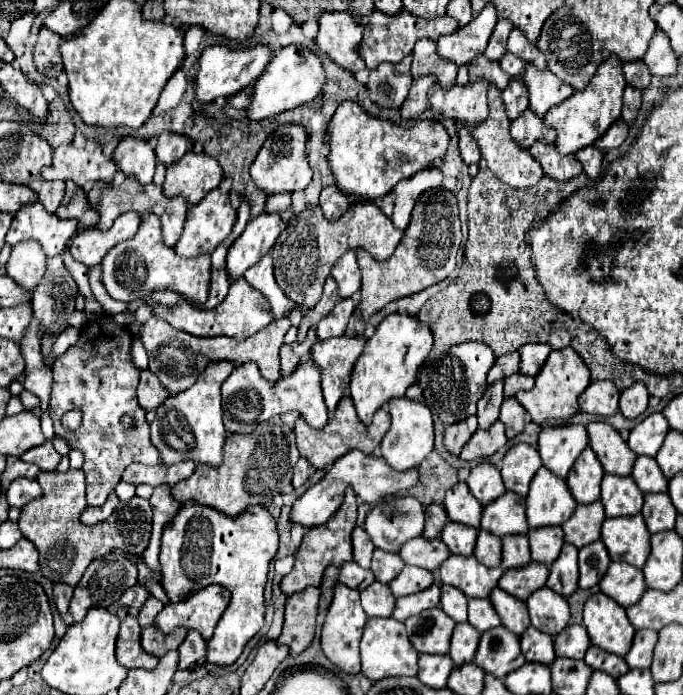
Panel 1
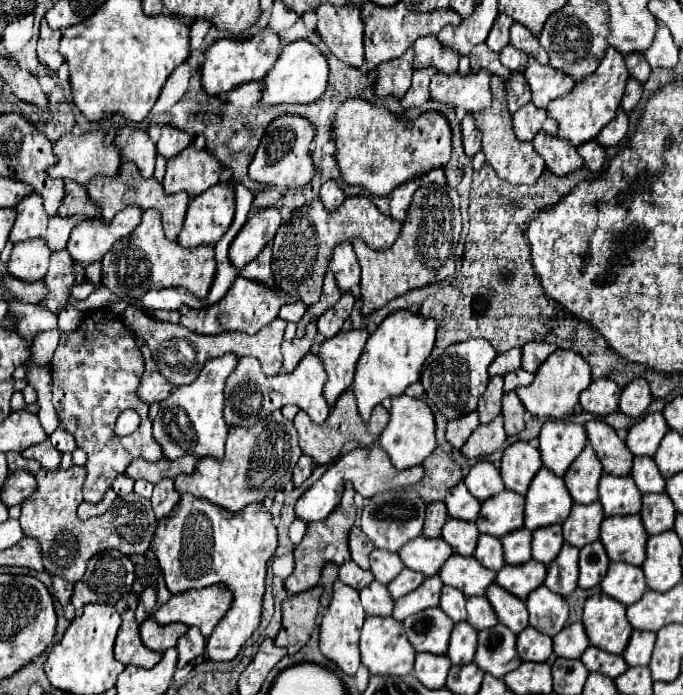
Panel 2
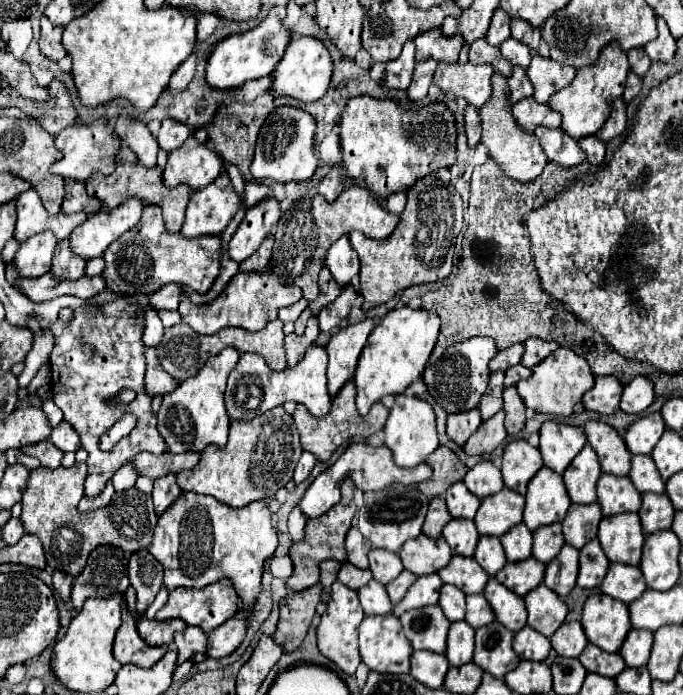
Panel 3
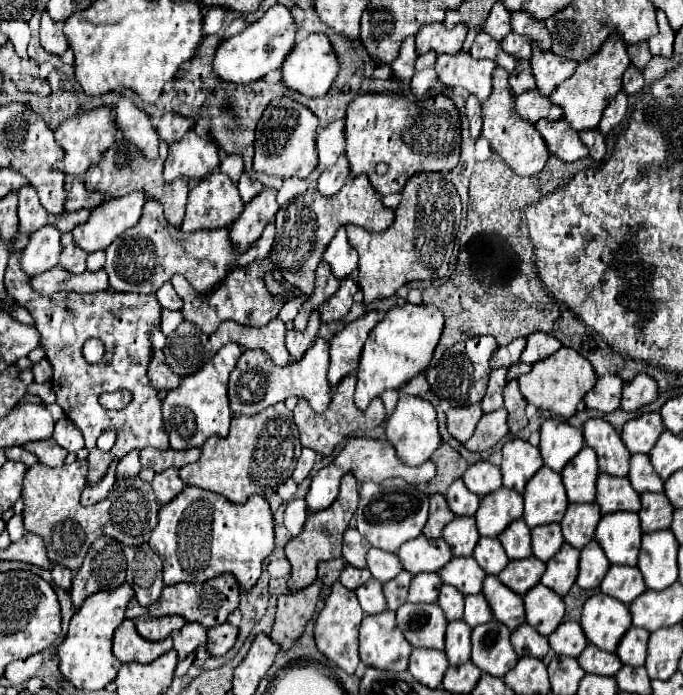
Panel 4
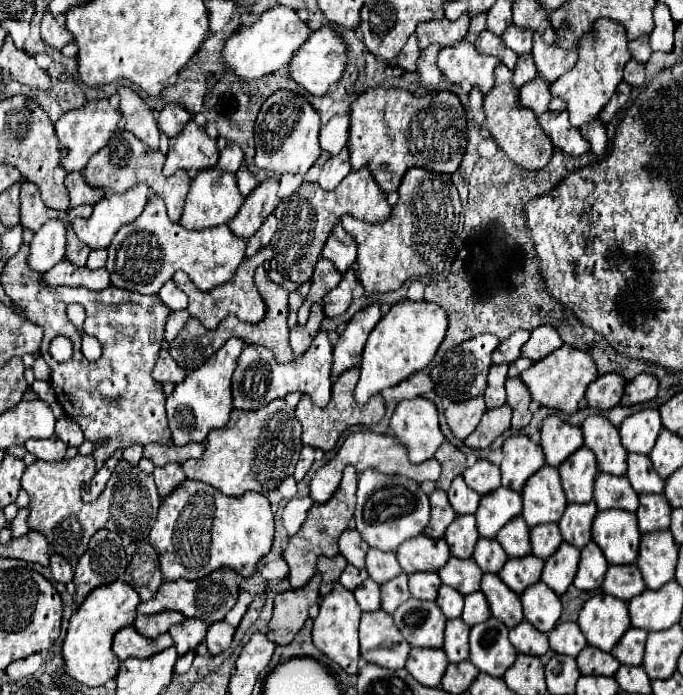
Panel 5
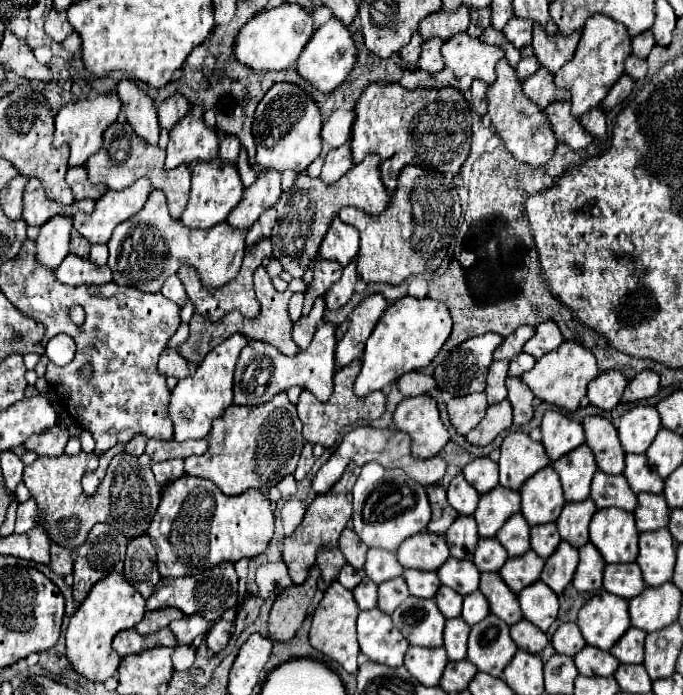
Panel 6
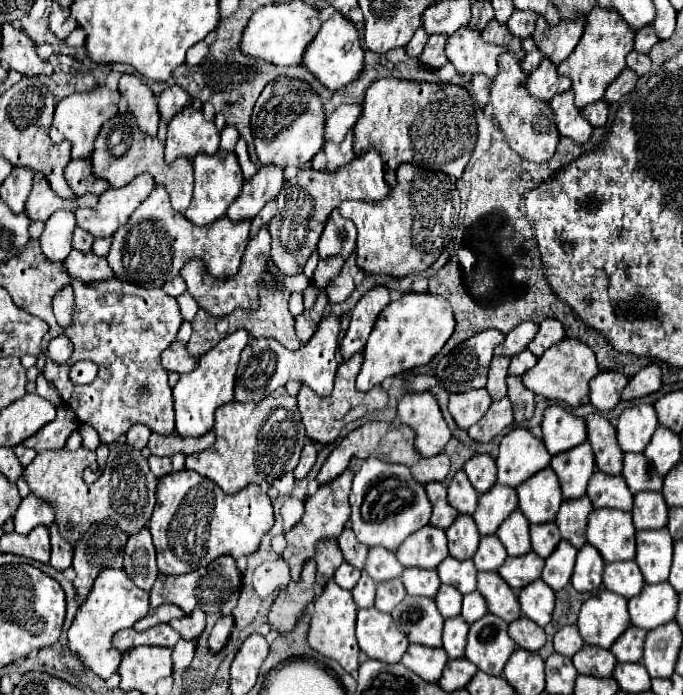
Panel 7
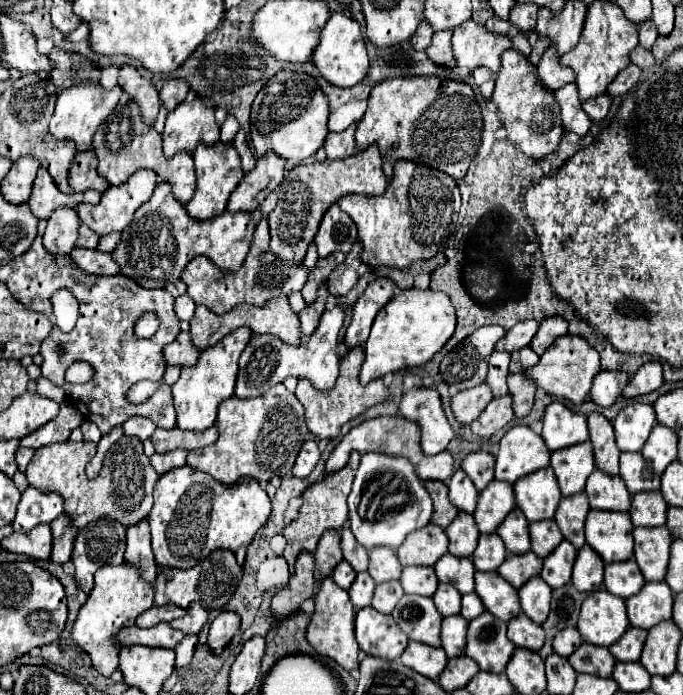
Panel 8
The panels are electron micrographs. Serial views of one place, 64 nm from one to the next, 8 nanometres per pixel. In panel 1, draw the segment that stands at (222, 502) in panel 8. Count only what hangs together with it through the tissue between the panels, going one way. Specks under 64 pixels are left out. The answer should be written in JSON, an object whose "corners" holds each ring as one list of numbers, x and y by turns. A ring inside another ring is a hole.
{"corners":[[182,504,176,518,164,526,162,546,160,546,160,566,162,566,162,588,166,590,172,602,190,596,192,592,208,586,220,584,230,590,232,600,215,627,213,636,207,641,206,659,212,664,232,664,242,654,246,642,264,626,264,586,268,564,278,550,278,532,276,520,264,506,246,508,240,516,224,516,224,512,216,512,216,508,208,508,204,504]]}

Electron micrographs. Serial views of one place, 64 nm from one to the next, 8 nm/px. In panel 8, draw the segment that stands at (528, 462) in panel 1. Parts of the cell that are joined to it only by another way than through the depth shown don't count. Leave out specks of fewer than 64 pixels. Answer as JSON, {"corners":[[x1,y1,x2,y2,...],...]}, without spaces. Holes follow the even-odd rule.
{"corners":[[512,426,500,440,500,452,496,456,496,480,514,484,524,474,536,472,550,464,550,450,544,444,542,436,532,432,528,426]]}

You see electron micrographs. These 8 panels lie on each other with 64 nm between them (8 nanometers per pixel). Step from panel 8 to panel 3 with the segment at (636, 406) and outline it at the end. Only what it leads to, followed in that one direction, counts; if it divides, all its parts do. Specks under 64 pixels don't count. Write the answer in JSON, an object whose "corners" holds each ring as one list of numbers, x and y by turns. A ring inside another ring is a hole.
{"corners":[[652,412,652,414,638,418,636,422,628,426,624,434,624,442,630,454,650,454,664,430,666,430,666,424,660,412]]}

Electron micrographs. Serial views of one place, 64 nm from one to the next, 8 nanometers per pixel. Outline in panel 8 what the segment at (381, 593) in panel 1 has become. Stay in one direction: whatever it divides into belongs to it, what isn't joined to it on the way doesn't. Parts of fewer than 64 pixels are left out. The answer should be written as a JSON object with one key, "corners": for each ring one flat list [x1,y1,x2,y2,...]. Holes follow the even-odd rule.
{"corners":[[360,572,356,576,354,584,348,590,350,600,352,600,352,604,354,604,356,610,360,610,364,606,370,606,372,596,374,596,374,588,376,588,376,584,374,584,374,580,372,580,372,576,368,572]]}

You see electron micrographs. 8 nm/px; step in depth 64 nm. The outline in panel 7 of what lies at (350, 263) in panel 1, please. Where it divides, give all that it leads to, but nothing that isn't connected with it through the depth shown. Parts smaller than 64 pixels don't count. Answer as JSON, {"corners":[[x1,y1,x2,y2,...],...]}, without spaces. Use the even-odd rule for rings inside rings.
{"corners":[[334,210,328,216,328,222,320,236,318,254,320,258,328,256,348,258,354,250,356,250,356,226,352,224,352,220,340,216,340,212]]}

